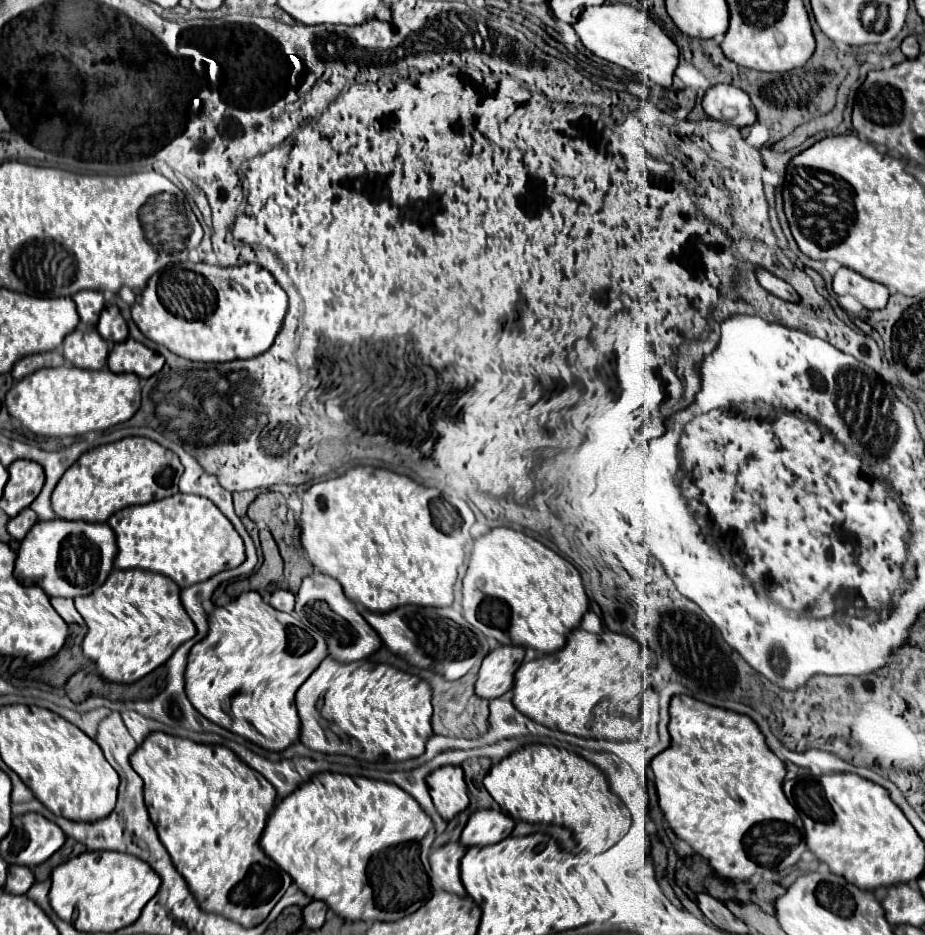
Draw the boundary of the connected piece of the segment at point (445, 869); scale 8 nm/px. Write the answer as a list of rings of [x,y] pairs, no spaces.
[[[447,843],[441,849],[433,849],[429,861],[431,861],[431,885],[435,889],[467,897],[467,891],[459,879],[459,859],[463,859],[465,853],[467,849],[461,843]]]

